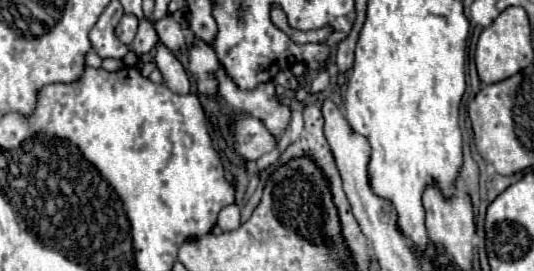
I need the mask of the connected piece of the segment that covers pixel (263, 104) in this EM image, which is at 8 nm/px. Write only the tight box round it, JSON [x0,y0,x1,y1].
[216,68,290,140]

